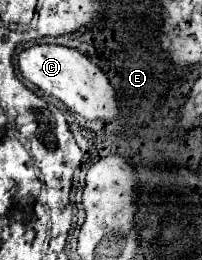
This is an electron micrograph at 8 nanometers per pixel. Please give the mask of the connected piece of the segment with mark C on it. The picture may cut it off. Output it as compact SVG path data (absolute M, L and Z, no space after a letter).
M36 44L20 52L18 56L18 68L20 74L38 86L44 94L50 94L58 100L62 100L72 112L84 116L86 120L98 120L112 122L118 116L118 102L116 92L106 78L106 74L90 62L84 54L80 54L74 48L66 48L60 44Z

